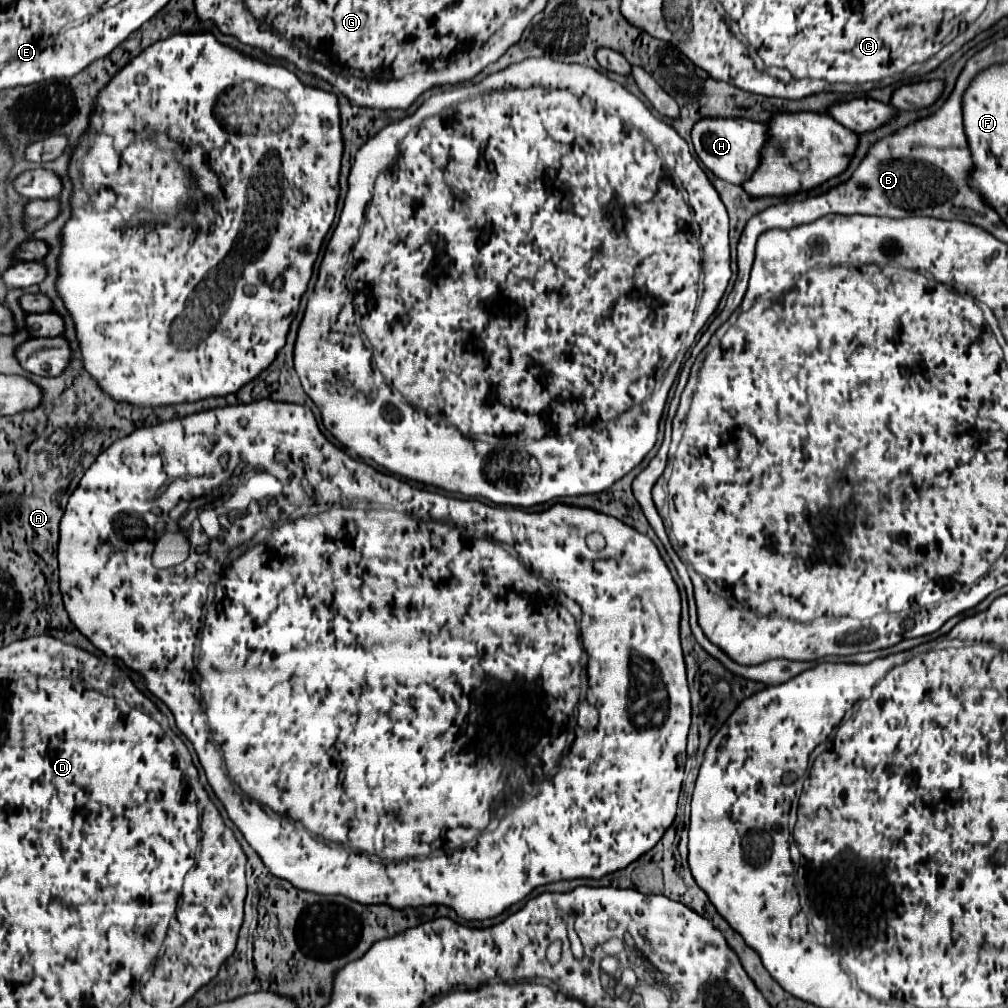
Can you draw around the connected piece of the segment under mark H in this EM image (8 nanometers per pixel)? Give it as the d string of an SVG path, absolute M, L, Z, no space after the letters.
M701 119L693 127L693 147L703 165L713 171L719 179L743 185L753 177L761 163L761 151L769 141L769 127L749 119Z

